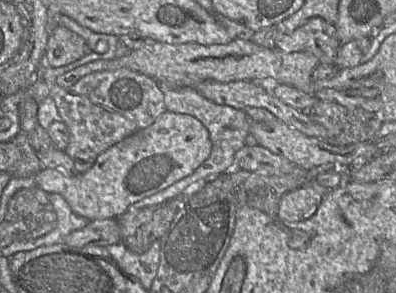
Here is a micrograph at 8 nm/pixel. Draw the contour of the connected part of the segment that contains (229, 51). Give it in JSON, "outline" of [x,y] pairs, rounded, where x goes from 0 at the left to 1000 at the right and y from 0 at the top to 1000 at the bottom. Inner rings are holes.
{"outline":[[[598,126],[571,150],[508,154],[480,143],[424,150],[389,140],[328,184],[285,201],[225,212],[144,263],[141,287],[172,300],[202,266],[250,242],[285,242],[321,232],[391,270],[404,290],[429,300],[490,300],[520,273],[548,280],[636,276],[659,287],[725,287],[755,307],[780,300],[788,246],[806,218],[803,198],[783,177],[720,181],[705,167],[672,164],[639,147],[624,126]]]}

